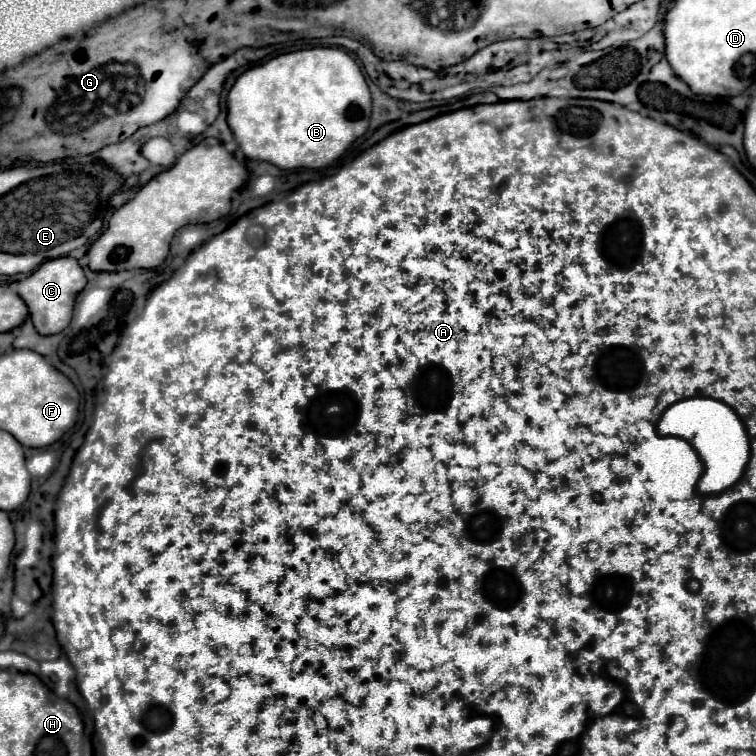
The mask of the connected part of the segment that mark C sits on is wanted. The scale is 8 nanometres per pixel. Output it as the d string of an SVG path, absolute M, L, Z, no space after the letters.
M57 257L53 261L45 261L29 277L17 281L15 289L21 295L21 299L27 303L37 331L41 335L55 335L55 333L61 333L69 325L75 297L85 285L87 285L87 279L85 279L85 273L83 273L81 265L77 263L77 259Z

